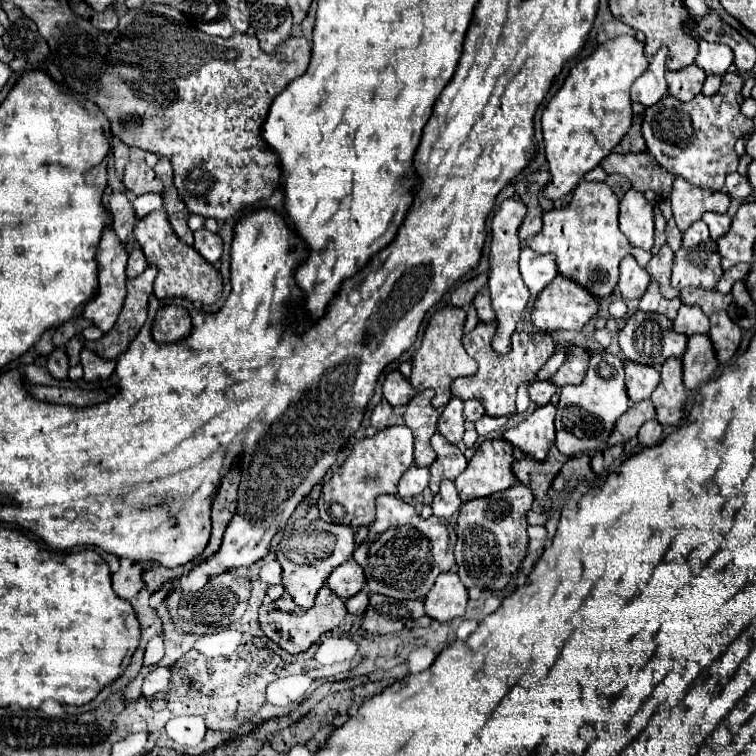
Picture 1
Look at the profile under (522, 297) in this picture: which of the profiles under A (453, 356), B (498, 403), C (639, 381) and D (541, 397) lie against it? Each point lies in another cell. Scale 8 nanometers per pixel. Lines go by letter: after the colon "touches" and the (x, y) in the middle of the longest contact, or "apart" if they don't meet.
A: apart
B: touches (493, 336)
C: apart
D: apart

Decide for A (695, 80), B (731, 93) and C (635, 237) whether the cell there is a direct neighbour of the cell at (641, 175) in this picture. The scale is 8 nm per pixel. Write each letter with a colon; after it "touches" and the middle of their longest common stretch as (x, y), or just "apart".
A: apart
B: touches (659, 164)
C: touches (637, 190)

